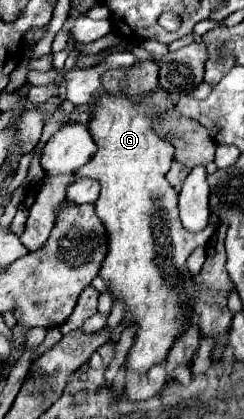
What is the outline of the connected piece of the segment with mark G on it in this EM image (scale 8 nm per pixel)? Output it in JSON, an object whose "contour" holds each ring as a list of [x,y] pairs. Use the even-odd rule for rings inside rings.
{"contour":[[[161,88],[137,103],[123,96],[103,94],[89,122],[97,152],[79,170],[81,176],[95,178],[101,184],[95,210],[109,234],[109,254],[101,276],[109,282],[107,288],[113,296],[125,302],[125,324],[139,324],[135,344],[125,362],[125,368],[139,372],[163,362],[175,338],[189,326],[197,288],[185,270],[185,260],[213,236],[213,224],[203,234],[193,234],[179,222],[177,190],[165,180],[173,148],[153,132],[154,122],[169,106],[173,106],[169,94]]]}

